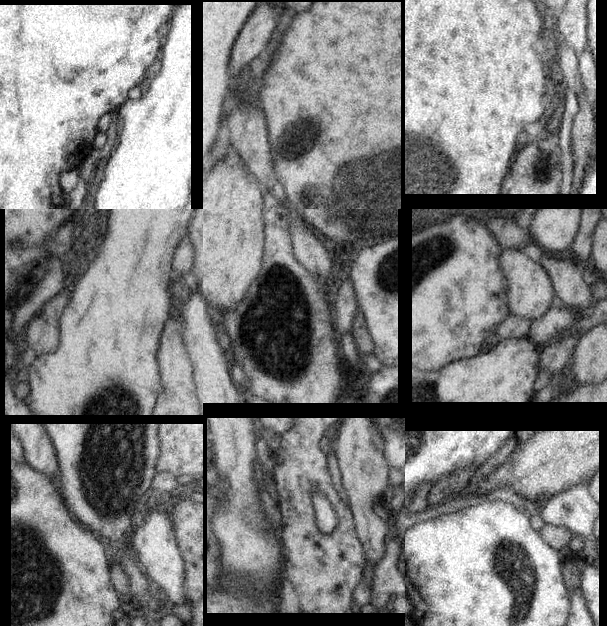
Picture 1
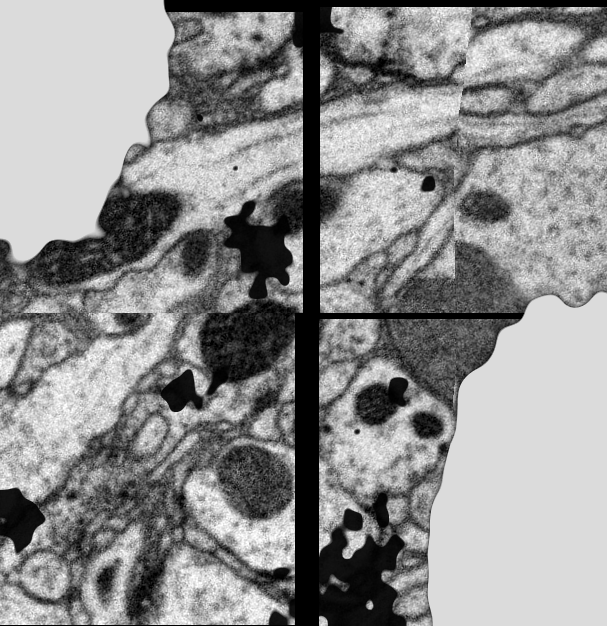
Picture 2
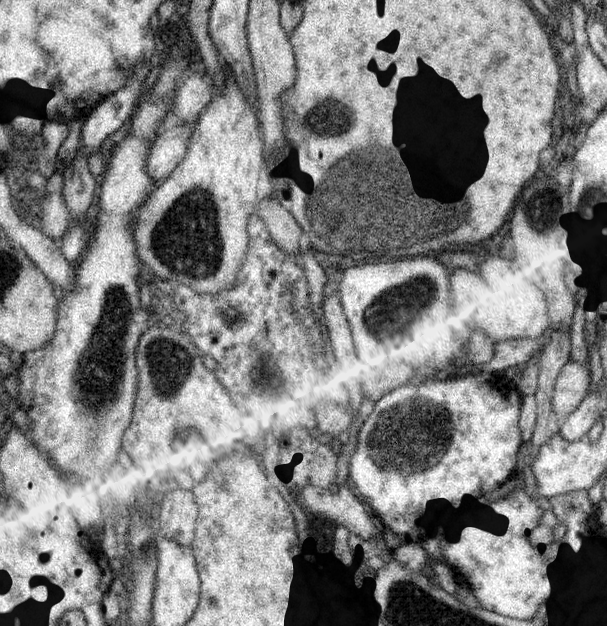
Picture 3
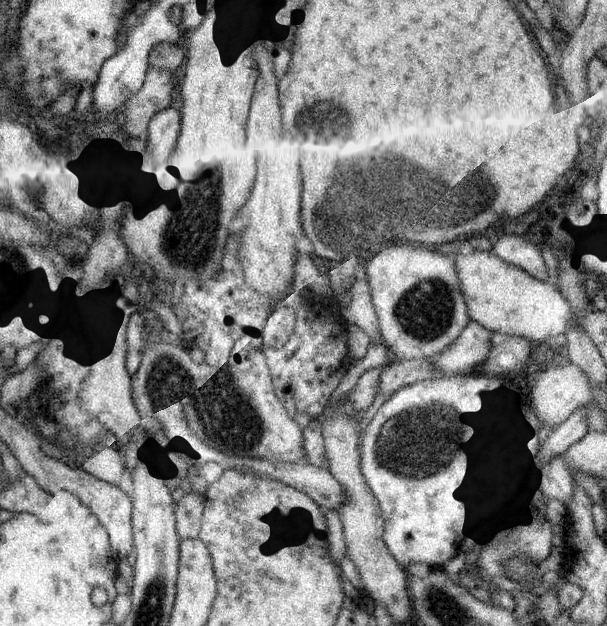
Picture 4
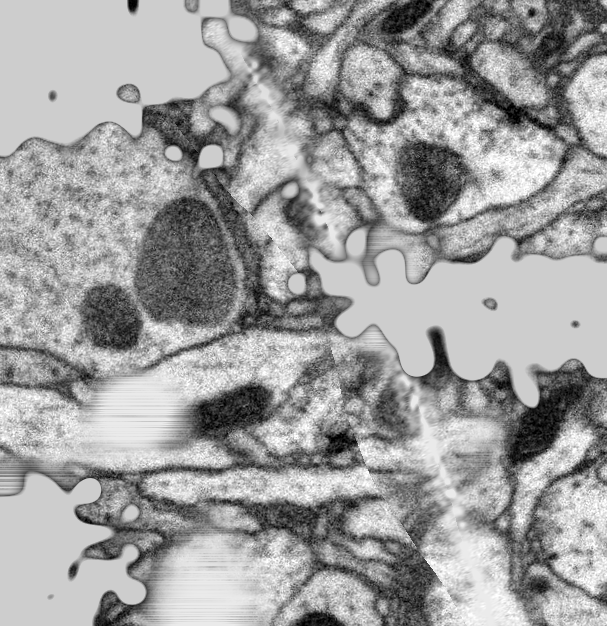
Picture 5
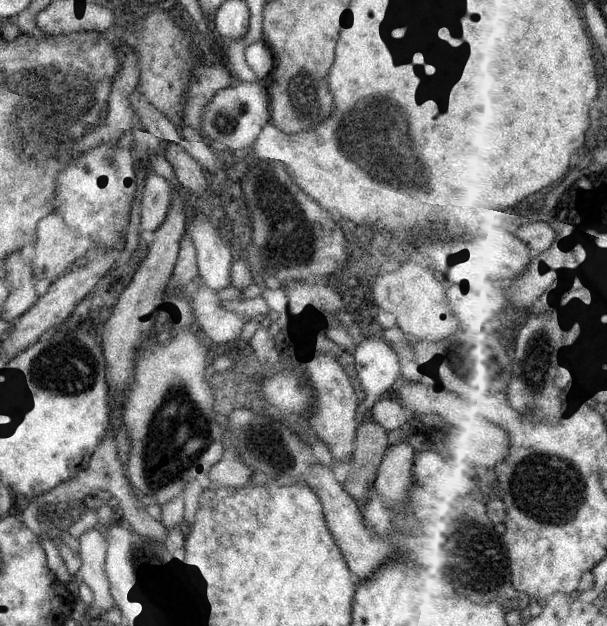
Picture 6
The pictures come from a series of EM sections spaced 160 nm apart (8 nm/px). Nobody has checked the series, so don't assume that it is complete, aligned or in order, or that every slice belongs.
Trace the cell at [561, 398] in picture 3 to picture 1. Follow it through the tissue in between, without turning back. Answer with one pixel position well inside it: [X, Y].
[598, 352]

